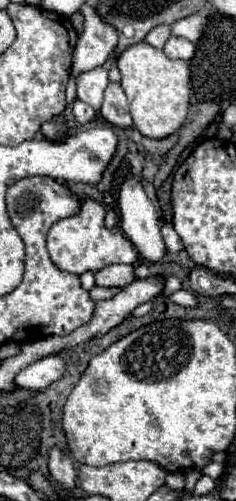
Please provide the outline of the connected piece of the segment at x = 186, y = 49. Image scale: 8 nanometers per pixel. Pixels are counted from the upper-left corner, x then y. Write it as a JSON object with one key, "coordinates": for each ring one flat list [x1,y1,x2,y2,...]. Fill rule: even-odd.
{"coordinates":[[170,37,164,45,164,53,170,57,170,59,180,59,180,61,186,61,188,67,190,67,190,61,192,55,194,55,194,43,190,43,188,39,182,39,182,37]]}

